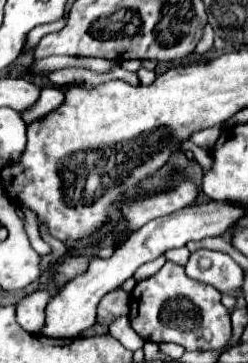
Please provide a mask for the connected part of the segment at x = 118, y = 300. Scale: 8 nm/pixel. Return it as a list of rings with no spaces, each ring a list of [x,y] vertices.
[[[120,287],[106,293],[98,305],[98,323],[108,327],[114,319],[126,317],[128,315],[128,301],[130,301],[128,293]]]

